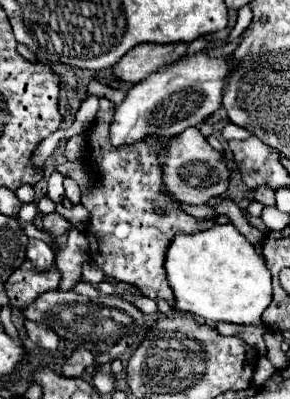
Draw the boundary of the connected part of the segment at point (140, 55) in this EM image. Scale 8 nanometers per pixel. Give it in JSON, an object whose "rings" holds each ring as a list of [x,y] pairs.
{"rings":[[[141,43],[133,47],[127,55],[119,59],[119,63],[113,67],[115,75],[129,83],[139,83],[157,69],[171,65],[179,61],[187,53],[187,43]]]}

